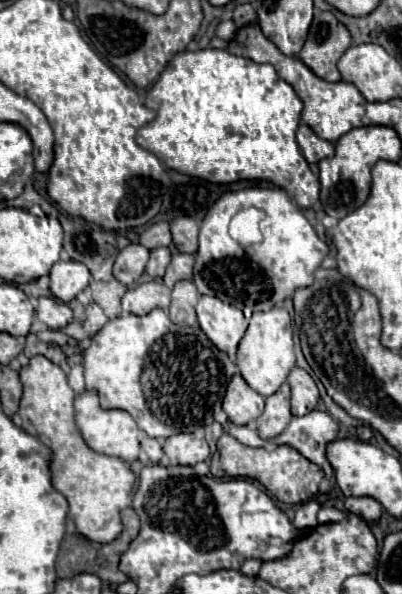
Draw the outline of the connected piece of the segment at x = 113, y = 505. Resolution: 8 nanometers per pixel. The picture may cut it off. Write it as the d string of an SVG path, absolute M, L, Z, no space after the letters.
M34 356L26 368L20 370L20 380L24 386L22 402L20 402L20 418L22 428L36 436L42 444L46 444L52 452L52 482L58 492L68 498L70 510L68 516L76 524L78 532L92 542L106 544L118 538L124 530L120 512L132 506L134 498L134 482L136 474L130 466L114 456L104 456L94 452L82 438L75 422L75 392L68 384L67 375L60 366L50 362L44 356Z

